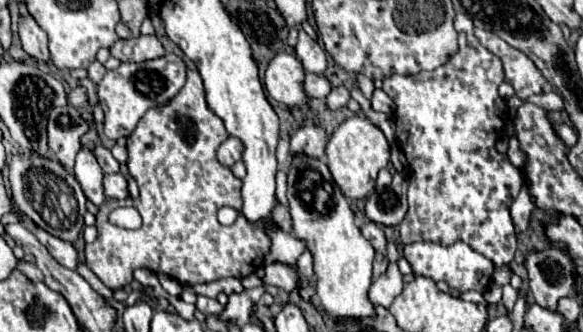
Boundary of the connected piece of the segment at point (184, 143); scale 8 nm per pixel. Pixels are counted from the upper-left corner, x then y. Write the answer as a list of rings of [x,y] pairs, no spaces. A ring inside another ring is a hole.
[[[195,69],[187,71],[187,83],[169,101],[165,107],[153,107],[145,117],[137,123],[137,129],[127,137],[127,167],[129,175],[139,185],[139,197],[137,199],[125,199],[125,201],[105,201],[99,207],[99,213],[95,215],[95,227],[99,231],[97,239],[89,245],[85,245],[85,265],[109,287],[109,289],[121,289],[133,281],[135,269],[147,269],[153,273],[163,273],[179,283],[185,285],[197,285],[197,283],[209,283],[223,277],[237,277],[243,279],[251,273],[255,273],[259,267],[263,267],[263,259],[269,253],[271,239],[265,231],[263,221],[249,221],[241,213],[241,179],[237,179],[229,167],[223,167],[217,161],[217,147],[229,137],[225,131],[223,121],[213,115],[213,111],[205,103],[203,93],[203,81],[201,75]],[[121,205],[131,205],[139,209],[143,217],[143,225],[135,231],[121,229],[117,225],[111,225],[107,215]],[[229,205],[239,211],[239,217],[233,225],[225,227],[217,221],[217,211]]]

